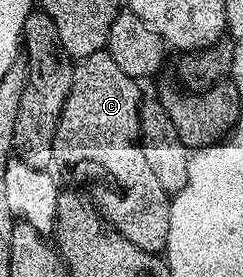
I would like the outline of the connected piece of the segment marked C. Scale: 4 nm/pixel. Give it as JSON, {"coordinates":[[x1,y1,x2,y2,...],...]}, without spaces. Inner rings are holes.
{"coordinates":[[128,76,125,84,121,80,85,80,85,84,73,84,67,94,67,102,61,111,61,117,53,139,53,159,56,167,65,171,69,180,77,184,86,184,87,195,93,201,94,208,101,213,109,227,115,229,127,242,135,242,139,250,164,253,169,229,170,193,159,186,155,174,141,149,141,127,137,109,143,99,143,93,137,89,138,81]]}

